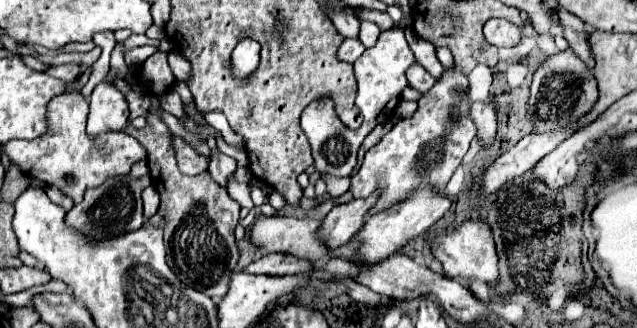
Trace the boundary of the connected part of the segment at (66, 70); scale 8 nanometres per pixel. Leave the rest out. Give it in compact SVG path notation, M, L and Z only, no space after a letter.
M68 63L68 65L58 65L58 67L52 67L46 71L48 75L56 77L56 79L62 79L62 81L76 81L76 75L78 75L78 67L74 63Z

